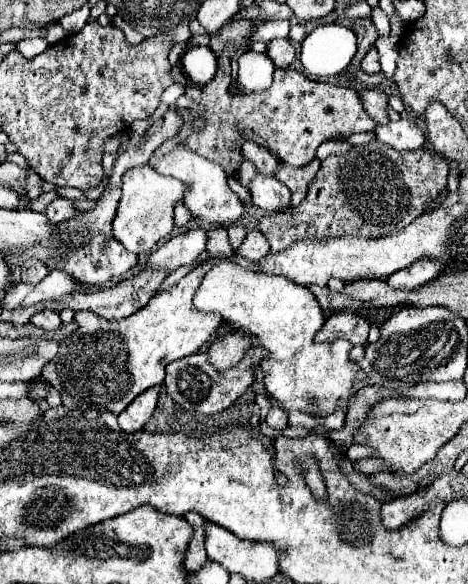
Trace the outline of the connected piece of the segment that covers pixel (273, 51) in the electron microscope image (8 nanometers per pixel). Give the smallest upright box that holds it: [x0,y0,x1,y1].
[266,39,294,69]

